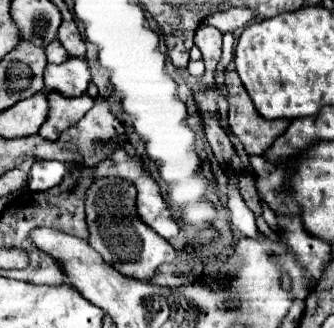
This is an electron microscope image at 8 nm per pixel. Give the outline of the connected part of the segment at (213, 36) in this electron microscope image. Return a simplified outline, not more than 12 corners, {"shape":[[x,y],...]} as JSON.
{"shape":[[200,26],[194,44],[206,62],[206,82],[222,58],[222,32]]}

